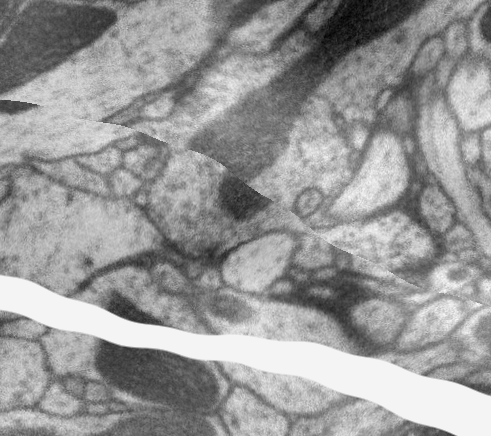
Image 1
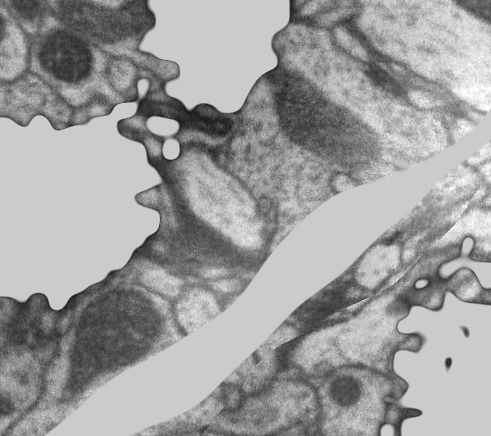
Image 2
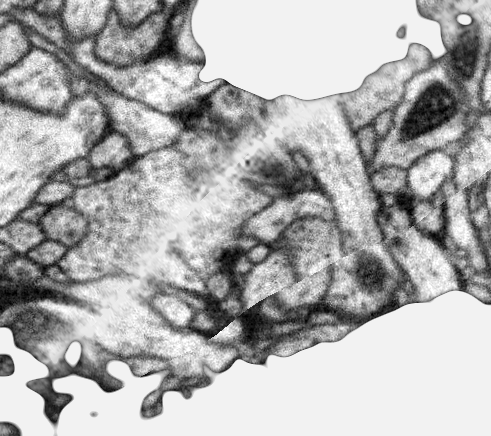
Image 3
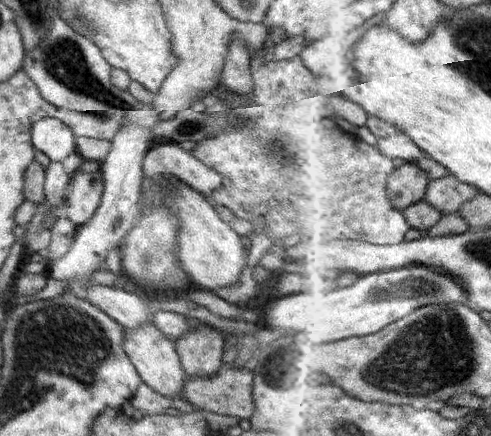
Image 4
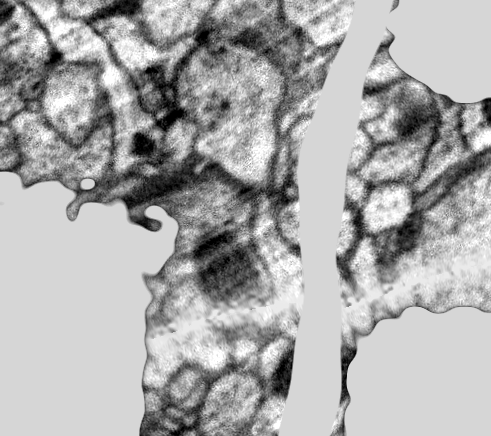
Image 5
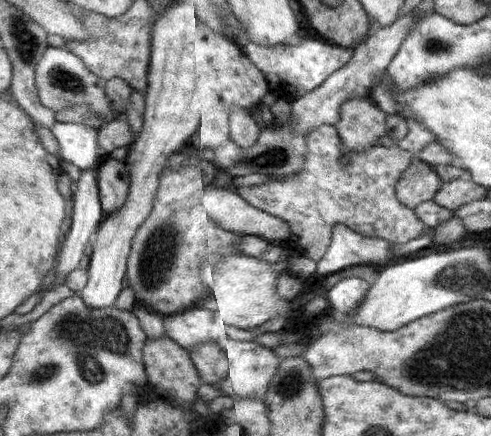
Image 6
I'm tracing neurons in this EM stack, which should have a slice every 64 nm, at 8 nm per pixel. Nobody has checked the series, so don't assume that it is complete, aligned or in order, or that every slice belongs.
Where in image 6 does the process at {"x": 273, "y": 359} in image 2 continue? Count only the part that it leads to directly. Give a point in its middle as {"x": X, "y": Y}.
{"x": 210, "y": 363}

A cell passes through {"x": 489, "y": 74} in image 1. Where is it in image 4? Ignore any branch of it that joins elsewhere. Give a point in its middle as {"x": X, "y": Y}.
{"x": 53, "y": 139}

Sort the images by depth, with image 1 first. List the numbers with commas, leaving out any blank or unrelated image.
1, 2, 4, 3, 6, 5

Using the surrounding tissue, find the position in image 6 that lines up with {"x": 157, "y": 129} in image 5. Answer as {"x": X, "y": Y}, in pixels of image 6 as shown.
{"x": 269, "y": 138}

